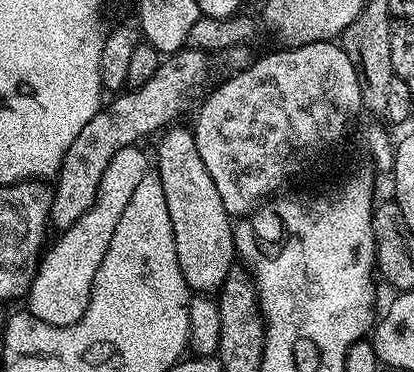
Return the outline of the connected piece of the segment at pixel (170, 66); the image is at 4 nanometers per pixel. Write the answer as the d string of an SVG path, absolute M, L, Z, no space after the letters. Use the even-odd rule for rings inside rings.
M183 47L177 53L169 54L159 64L156 75L152 75L148 83L138 89L119 92L111 105L103 104L98 113L88 119L80 135L72 139L72 147L68 147L53 182L55 185L52 185L50 225L56 227L55 230L72 227L72 223L76 223L76 219L80 219L80 215L92 207L100 179L104 175L104 167L112 163L112 155L116 155L116 151L129 145L138 145L141 137L177 122L174 120L185 109L187 100L205 87L205 81L210 75L210 60L207 54L198 49Z

